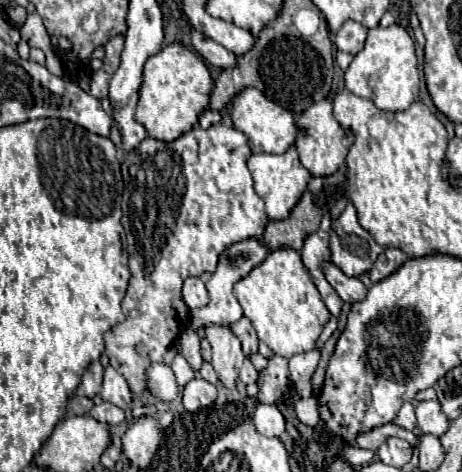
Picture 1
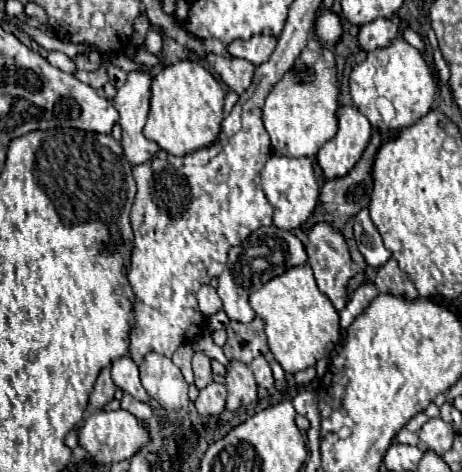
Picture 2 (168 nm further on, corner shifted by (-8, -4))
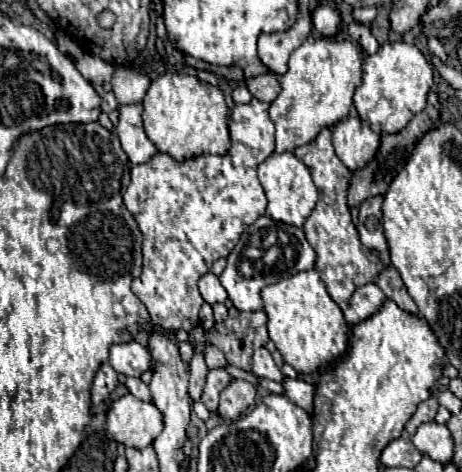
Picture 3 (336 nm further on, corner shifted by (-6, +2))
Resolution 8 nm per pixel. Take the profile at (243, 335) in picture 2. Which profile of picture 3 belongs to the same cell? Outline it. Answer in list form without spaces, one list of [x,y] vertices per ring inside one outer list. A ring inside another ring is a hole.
[[[230,308],[228,318],[222,324],[216,324],[206,338],[224,352],[232,366],[250,370],[252,352],[257,347],[265,347],[269,341],[266,326],[267,315],[264,310],[238,312],[236,308]]]

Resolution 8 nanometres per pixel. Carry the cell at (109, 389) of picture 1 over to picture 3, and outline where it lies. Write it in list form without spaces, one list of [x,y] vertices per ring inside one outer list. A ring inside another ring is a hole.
[[[138,342],[114,344],[110,348],[110,364],[118,374],[140,378],[142,372],[150,370],[150,352]]]

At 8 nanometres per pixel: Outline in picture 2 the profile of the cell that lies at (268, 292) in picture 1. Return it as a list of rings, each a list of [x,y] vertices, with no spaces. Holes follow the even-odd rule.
[[[310,266],[290,268],[282,276],[272,278],[250,296],[254,312],[262,318],[268,336],[268,346],[280,366],[288,372],[300,372],[316,366],[318,360],[328,356],[340,342],[338,312],[332,302],[318,290]]]

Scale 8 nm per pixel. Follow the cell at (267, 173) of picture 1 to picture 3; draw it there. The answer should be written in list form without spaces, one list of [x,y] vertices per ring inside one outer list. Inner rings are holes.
[[[274,152],[258,166],[258,178],[268,198],[266,214],[272,220],[292,224],[292,226],[302,226],[318,200],[318,192],[312,182],[310,170],[292,152],[284,152],[284,154]]]

